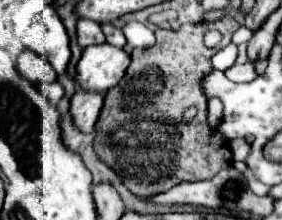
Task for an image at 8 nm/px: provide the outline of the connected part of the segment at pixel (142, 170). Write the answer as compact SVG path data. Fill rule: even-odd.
M222 17L212 23L196 23L182 25L180 29L156 29L156 45L142 51L132 51L132 61L122 77L122 81L112 87L104 97L104 107L96 121L96 139L94 151L98 157L116 171L118 177L124 173L124 185L138 197L150 197L162 191L168 191L180 181L204 181L212 179L218 171L228 169L232 165L232 153L228 143L208 127L206 123L206 99L200 89L200 79L206 75L210 67L210 55L230 43L232 33L238 29L238 21L232 17ZM216 29L222 33L222 41L216 47L204 45L206 31ZM188 107L196 107L198 113L190 123L182 121L182 111Z

